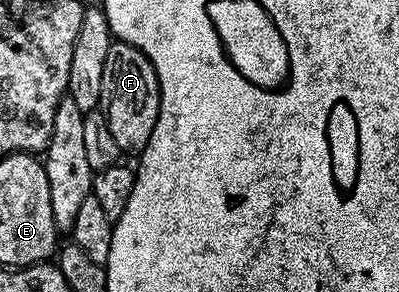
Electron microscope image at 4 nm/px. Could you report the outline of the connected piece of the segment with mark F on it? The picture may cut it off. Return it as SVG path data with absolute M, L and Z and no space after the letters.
M116 41L110 51L106 51L106 67L102 71L102 102L106 103L110 135L114 135L120 150L125 154L139 155L146 143L150 143L150 135L158 119L160 84L150 59L133 45Z

